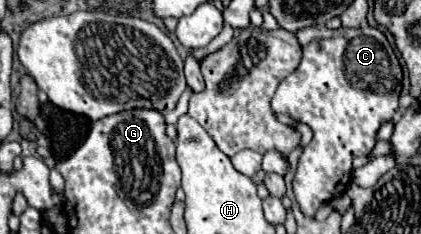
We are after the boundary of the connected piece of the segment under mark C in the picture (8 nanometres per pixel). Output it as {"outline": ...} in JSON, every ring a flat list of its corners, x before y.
{"outline":[[311,26,297,32,297,40,303,48,303,60,295,72,291,72,277,86,271,108,277,114,287,114,301,124,307,124,313,130,313,140,303,148,299,158,299,168,293,180,293,192,305,216,315,216,317,208,323,202,329,202,341,196,349,186,351,160,357,156,367,156,375,146,375,134,381,124,391,122,399,108,401,92,401,64,389,46,381,30,365,28,344,28,332,30,326,26]]}

